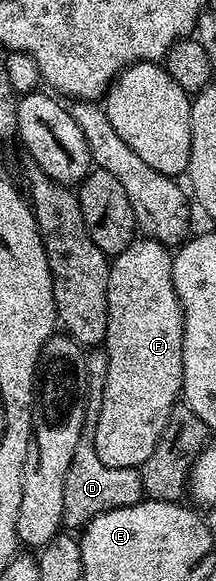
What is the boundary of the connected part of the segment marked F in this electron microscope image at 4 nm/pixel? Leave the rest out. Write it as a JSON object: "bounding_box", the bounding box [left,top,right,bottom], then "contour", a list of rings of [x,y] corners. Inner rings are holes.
{"bounding_box":[95,236,183,469],"contour":[[[140,236],[110,262],[108,271],[107,374],[101,379],[103,398],[95,413],[95,450],[105,467],[139,469],[153,455],[161,431],[180,400],[183,387],[183,308],[173,287],[173,253],[154,237]]]}

